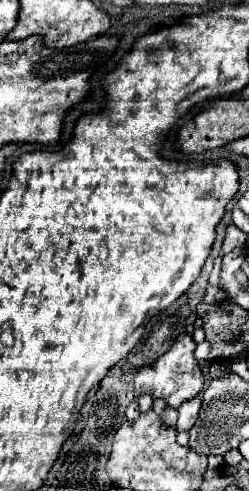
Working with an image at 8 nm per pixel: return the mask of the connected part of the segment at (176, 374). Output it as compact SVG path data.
M188 333L178 335L174 345L162 357L158 357L152 365L136 371L136 375L134 375L136 397L152 395L154 399L164 399L168 403L168 407L172 407L172 409L178 409L184 401L194 399L202 391L202 385L204 385L202 371L198 367L198 361L194 359L194 349L196 349L196 345Z

